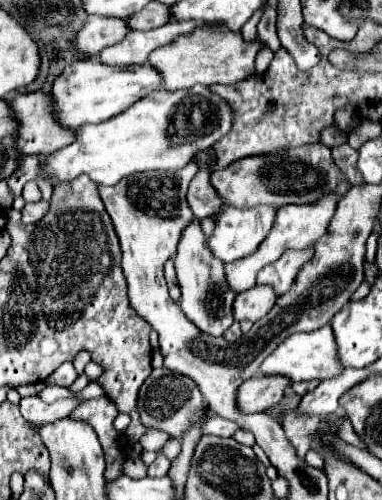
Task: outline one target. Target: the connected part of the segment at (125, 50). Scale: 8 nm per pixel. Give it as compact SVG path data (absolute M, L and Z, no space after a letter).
M170 21L158 29L152 31L130 31L126 39L112 47L104 47L100 51L100 61L108 65L144 65L148 63L148 55L156 47L164 47L164 43L172 43L172 39L178 39L180 35L188 35L188 31L194 31L196 23L184 21L176 23Z

